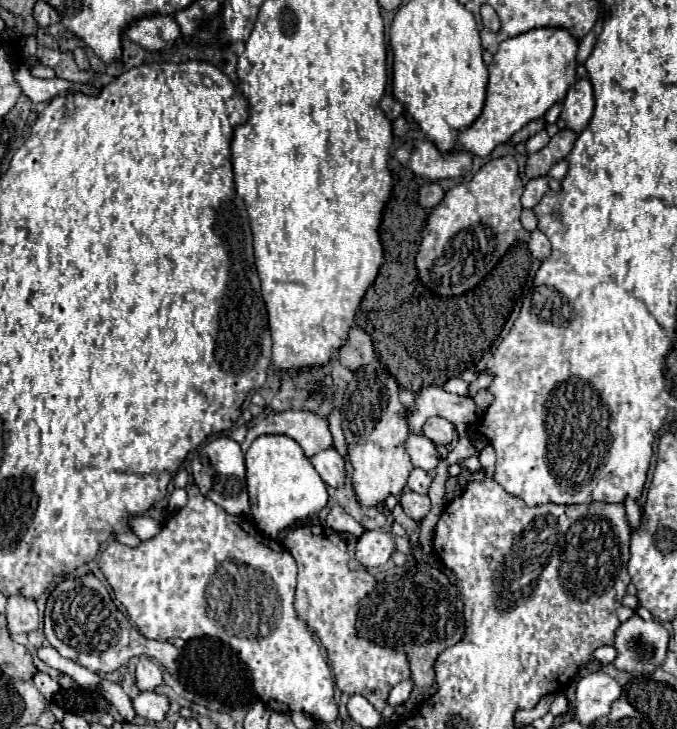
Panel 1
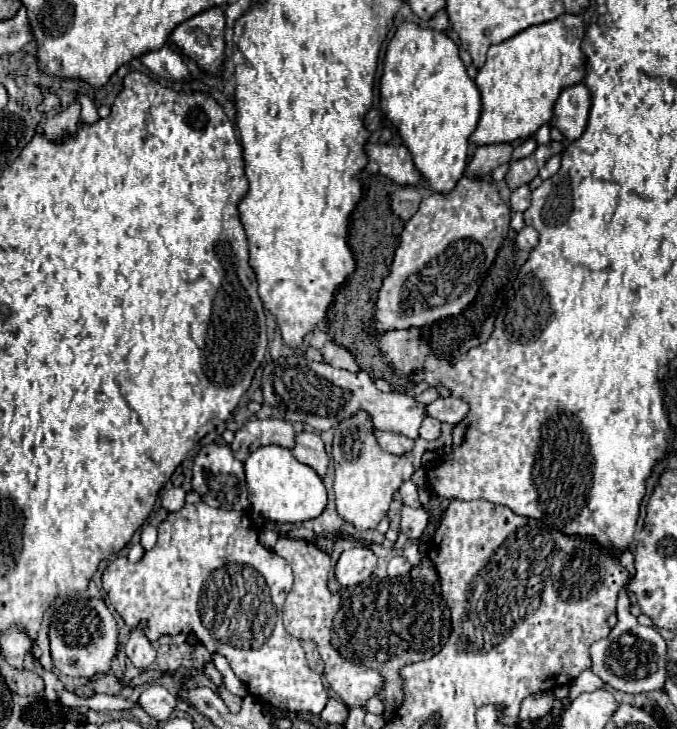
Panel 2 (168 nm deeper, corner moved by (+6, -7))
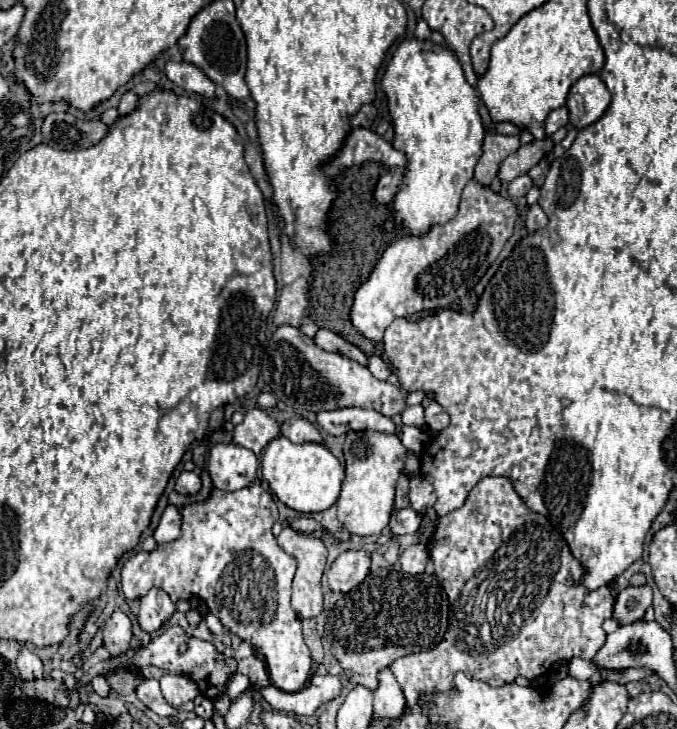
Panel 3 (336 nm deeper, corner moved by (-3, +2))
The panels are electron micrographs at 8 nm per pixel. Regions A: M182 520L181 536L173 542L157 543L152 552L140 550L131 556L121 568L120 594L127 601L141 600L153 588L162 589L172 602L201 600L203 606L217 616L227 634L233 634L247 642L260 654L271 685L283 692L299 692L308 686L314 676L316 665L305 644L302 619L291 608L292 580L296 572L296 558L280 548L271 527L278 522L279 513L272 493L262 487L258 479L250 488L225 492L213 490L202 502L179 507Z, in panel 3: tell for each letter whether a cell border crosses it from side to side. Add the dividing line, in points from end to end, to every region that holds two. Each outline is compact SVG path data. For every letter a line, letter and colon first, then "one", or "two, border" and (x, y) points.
A: one

